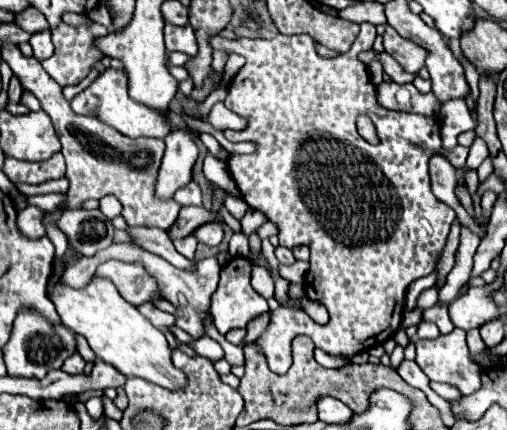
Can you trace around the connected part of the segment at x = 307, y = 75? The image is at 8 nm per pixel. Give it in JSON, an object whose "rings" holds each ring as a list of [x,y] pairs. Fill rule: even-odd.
{"rings":[[[363,23],[361,25],[361,31],[353,47],[349,49],[349,53],[345,55],[337,55],[337,57],[321,57],[317,53],[317,41],[307,37],[307,35],[277,35],[275,39],[247,39],[247,37],[239,37],[239,39],[225,39],[221,35],[215,35],[211,37],[211,47],[213,49],[223,49],[227,53],[237,53],[237,55],[243,55],[247,61],[245,65],[239,69],[239,73],[233,77],[231,85],[229,85],[229,91],[227,91],[227,107],[237,113],[239,117],[247,119],[247,127],[243,131],[233,131],[233,129],[227,129],[223,131],[223,135],[231,141],[231,143],[239,143],[239,141],[255,141],[259,143],[259,149],[257,153],[253,155],[239,155],[239,153],[231,153],[229,155],[229,161],[227,161],[227,169],[233,177],[233,181],[237,183],[237,189],[241,191],[241,197],[243,201],[255,209],[255,211],[261,211],[267,221],[275,223],[277,229],[279,229],[279,245],[283,247],[289,247],[293,249],[295,245],[307,245],[311,249],[311,269],[305,277],[305,293],[309,295],[309,299],[313,301],[319,301],[327,307],[331,319],[327,325],[319,325],[315,323],[309,315],[305,315],[303,311],[297,311],[297,309],[285,309],[285,307],[279,307],[277,311],[271,311],[271,323],[267,327],[267,331],[257,339],[257,345],[261,347],[263,355],[267,357],[267,363],[271,367],[271,371],[275,371],[277,375],[285,375],[289,371],[292,365],[292,350],[291,339],[295,335],[309,335],[315,345],[319,349],[323,349],[327,355],[331,357],[345,357],[349,363],[351,359],[373,347],[373,345],[381,345],[383,341],[387,341],[401,325],[401,309],[403,309],[403,295],[409,287],[411,281],[419,279],[419,277],[425,277],[429,273],[435,271],[439,259],[441,259],[441,253],[443,253],[443,247],[445,247],[445,241],[447,241],[447,235],[449,235],[449,229],[451,229],[451,223],[455,219],[455,211],[451,207],[447,207],[443,201],[439,201],[433,191],[431,191],[431,175],[429,175],[429,159],[433,157],[435,151],[441,149],[441,133],[439,133],[439,123],[437,119],[433,117],[421,117],[417,113],[405,113],[405,111],[391,111],[391,109],[385,109],[377,103],[375,99],[375,83],[371,81],[371,75],[367,71],[367,65],[361,63],[357,59],[357,55],[365,49],[371,49],[373,47],[373,41],[375,41],[375,25],[371,23]],[[359,115],[367,115],[375,129],[377,129],[377,135],[379,135],[379,143],[377,145],[371,145],[369,141],[365,141],[359,133],[357,133],[357,117]]]}

